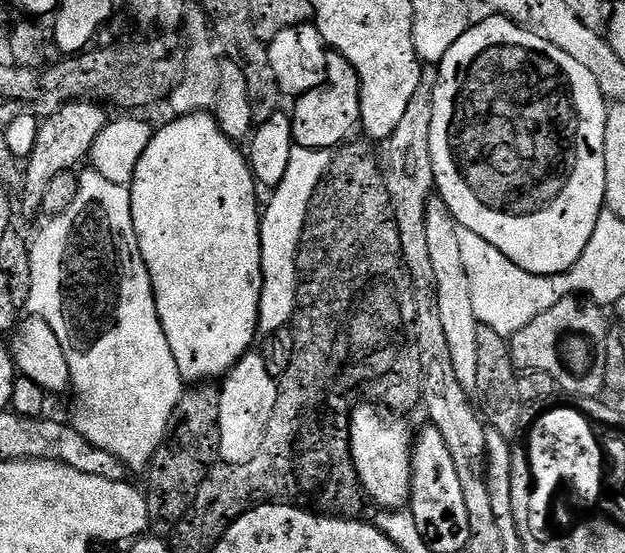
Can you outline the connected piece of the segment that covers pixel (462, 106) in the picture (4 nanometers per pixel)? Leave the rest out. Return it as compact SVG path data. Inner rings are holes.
M486 16L486 21L470 24L459 43L447 51L437 71L437 86L433 96L433 114L431 115L431 163L433 164L433 180L436 192L447 203L451 215L458 226L475 231L491 247L499 247L511 263L523 267L523 271L535 275L555 275L568 273L580 257L585 254L587 243L591 243L595 223L599 223L605 209L605 188L607 187L607 167L605 166L605 128L607 127L607 98L601 93L599 83L595 83L595 75L582 67L571 55L559 51L551 43L539 39L539 35L531 35L531 31L523 31L506 17Z

